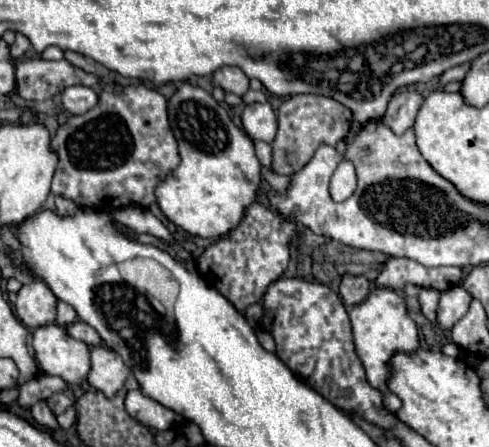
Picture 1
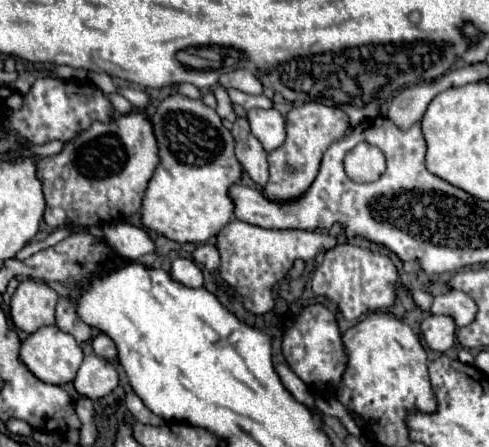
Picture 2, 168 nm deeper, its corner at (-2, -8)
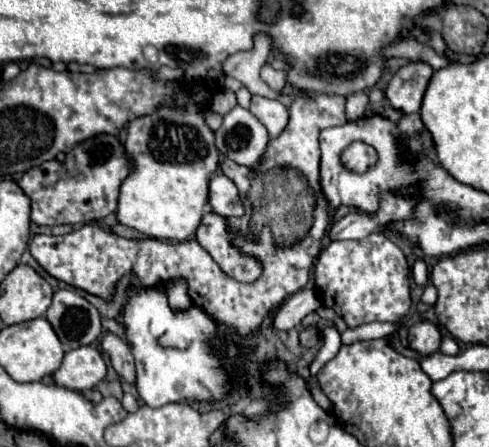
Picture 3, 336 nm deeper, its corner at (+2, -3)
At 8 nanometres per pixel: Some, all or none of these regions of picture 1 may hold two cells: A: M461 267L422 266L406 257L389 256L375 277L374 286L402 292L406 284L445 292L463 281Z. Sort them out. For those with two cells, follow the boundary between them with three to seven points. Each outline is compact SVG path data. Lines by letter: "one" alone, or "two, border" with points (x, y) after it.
A: one

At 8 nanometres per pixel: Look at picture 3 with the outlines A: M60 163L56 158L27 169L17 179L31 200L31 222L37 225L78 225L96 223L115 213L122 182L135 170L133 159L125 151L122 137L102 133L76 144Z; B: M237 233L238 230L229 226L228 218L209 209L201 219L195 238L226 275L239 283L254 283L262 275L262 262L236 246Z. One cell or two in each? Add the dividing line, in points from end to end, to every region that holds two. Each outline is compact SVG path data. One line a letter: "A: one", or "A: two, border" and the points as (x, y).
A: one
B: one

